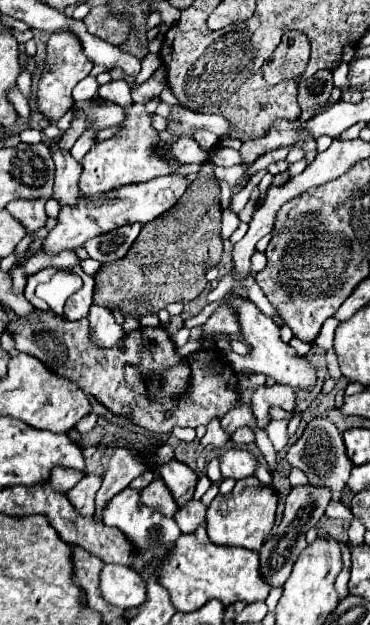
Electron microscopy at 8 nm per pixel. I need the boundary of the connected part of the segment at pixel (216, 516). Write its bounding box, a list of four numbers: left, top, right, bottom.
[206,477,276,551]

